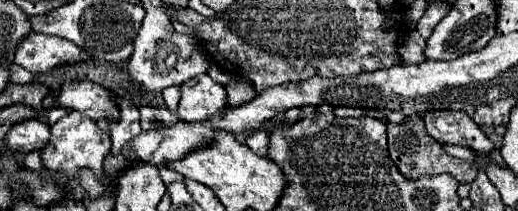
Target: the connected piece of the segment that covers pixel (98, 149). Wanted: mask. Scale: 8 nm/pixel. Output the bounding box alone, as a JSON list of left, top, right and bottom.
[41,113,111,179]

